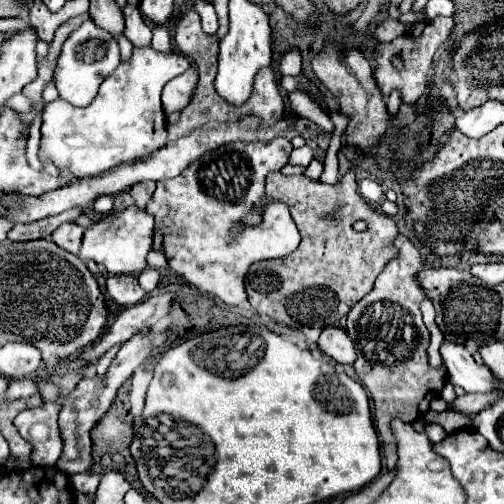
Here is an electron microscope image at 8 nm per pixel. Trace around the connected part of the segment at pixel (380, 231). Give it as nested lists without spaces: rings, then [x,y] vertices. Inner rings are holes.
[[[272,172],[266,176],[265,193],[267,198],[288,206],[302,242],[284,258],[252,264],[244,280],[250,304],[258,314],[288,326],[338,326],[348,310],[372,290],[376,276],[398,254],[394,246],[398,236],[396,222],[372,210],[358,194],[354,172],[346,172],[336,186],[312,180],[304,174],[282,176],[280,172]],[[328,212],[338,212],[340,222],[328,222]],[[356,220],[364,220],[368,230],[362,234],[354,232],[352,224]]]

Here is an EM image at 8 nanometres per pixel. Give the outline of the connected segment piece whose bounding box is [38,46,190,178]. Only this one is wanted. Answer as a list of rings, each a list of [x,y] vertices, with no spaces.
[[[152,46],[134,48],[132,58],[120,62],[116,72],[102,82],[90,106],[76,108],[62,98],[44,106],[38,158],[42,162],[52,162],[56,168],[72,170],[76,178],[86,178],[156,152],[166,144],[168,136],[160,92],[168,80],[188,68],[190,62],[180,52],[162,54]]]

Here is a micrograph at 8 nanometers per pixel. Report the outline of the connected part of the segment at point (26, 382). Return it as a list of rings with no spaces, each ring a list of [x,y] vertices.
[[[32,379],[10,380],[6,391],[9,402],[16,399],[28,398],[33,395],[40,395],[40,392]]]

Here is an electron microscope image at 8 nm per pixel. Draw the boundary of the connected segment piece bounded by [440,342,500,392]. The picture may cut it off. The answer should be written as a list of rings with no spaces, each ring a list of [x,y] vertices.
[[[444,342],[440,346],[442,360],[448,368],[448,380],[464,392],[496,392],[496,376],[484,364],[476,364],[472,354],[462,344]]]

